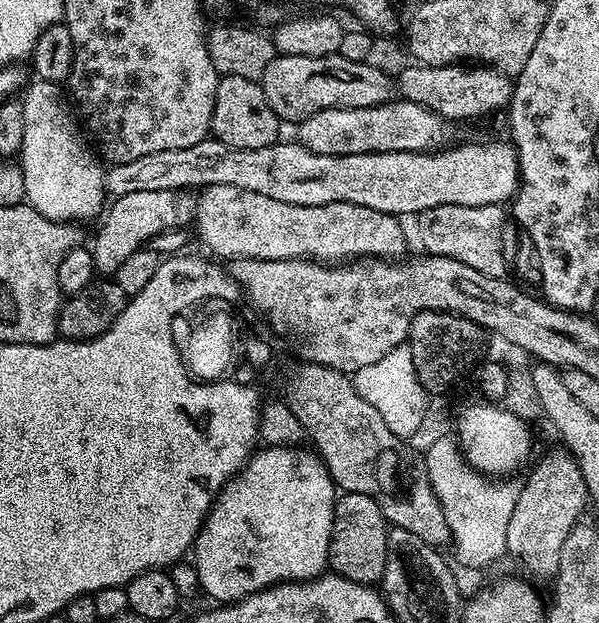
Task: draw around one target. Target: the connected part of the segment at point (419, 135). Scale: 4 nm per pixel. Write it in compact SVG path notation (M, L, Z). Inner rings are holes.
M398 97L375 107L324 109L297 124L297 142L312 153L355 155L369 151L425 151L438 149L446 139L447 120L420 105Z

